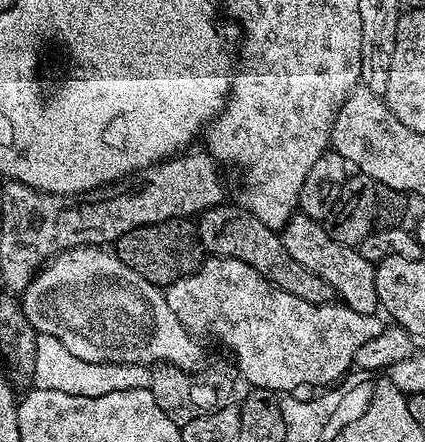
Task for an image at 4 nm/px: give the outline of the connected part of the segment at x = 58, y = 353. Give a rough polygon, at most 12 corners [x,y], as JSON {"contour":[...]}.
{"contour":[[42,334],[39,390],[76,396],[151,389],[149,367],[78,360]]}

